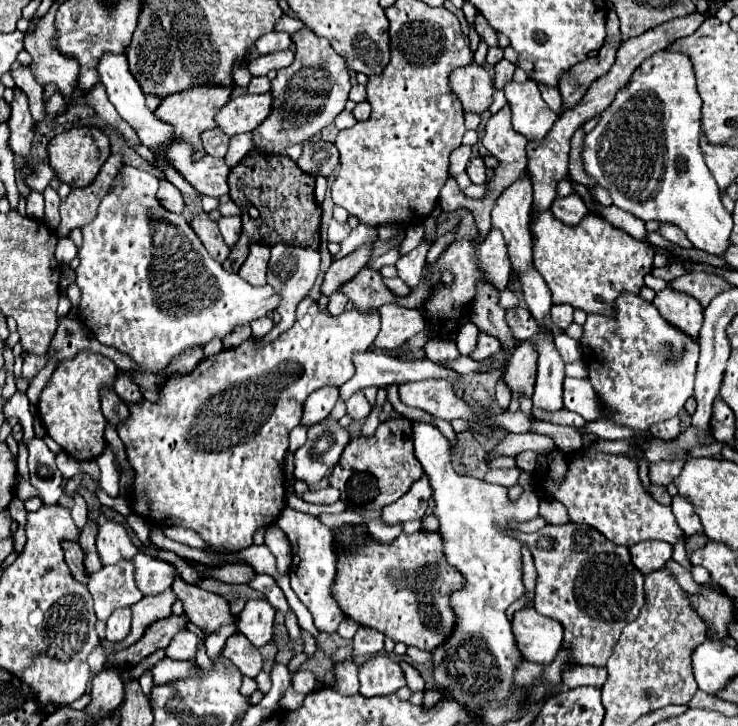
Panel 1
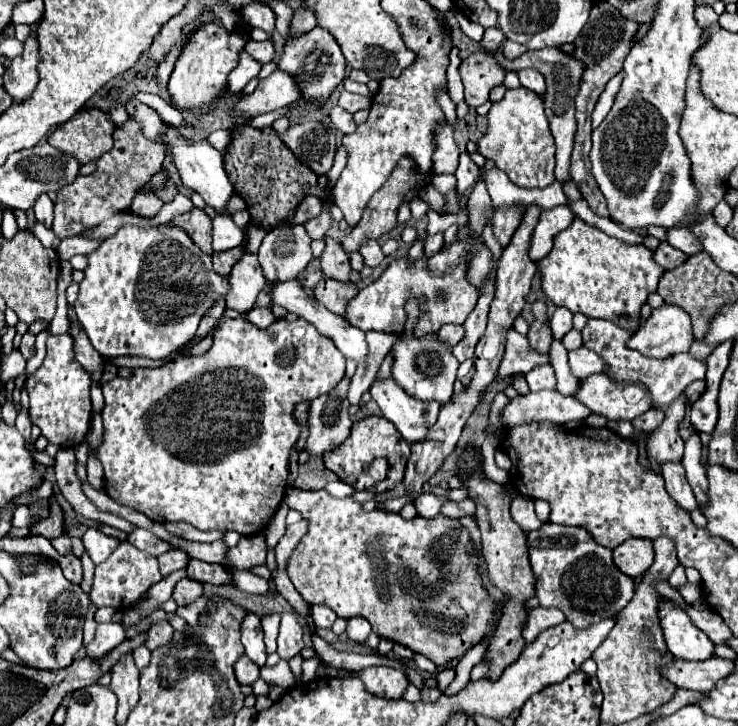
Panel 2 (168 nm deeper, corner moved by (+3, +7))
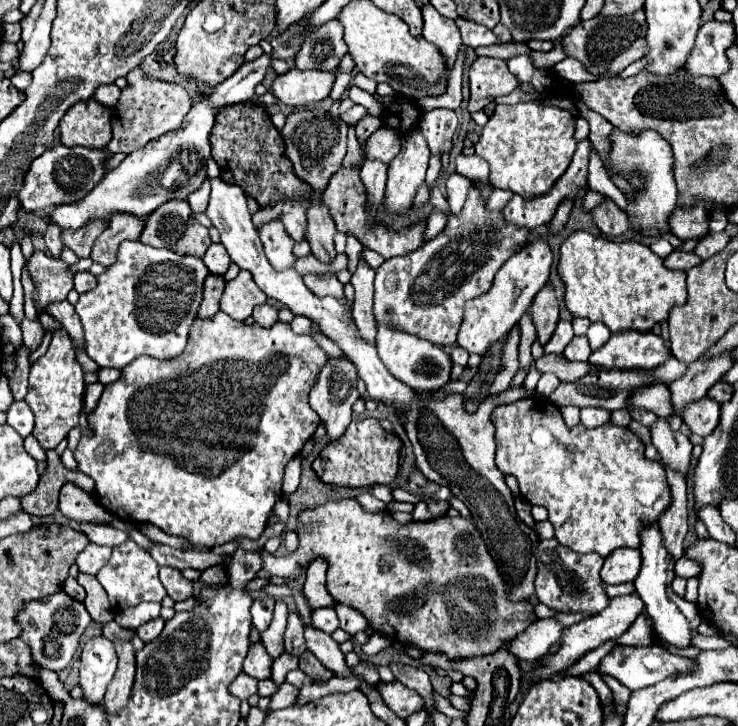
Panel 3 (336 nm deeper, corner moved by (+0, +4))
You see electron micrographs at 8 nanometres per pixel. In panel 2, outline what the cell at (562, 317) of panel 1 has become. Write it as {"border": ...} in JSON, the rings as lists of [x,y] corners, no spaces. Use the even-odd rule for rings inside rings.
{"border":[[[558,307],[550,319],[554,339],[562,339],[572,329],[572,313],[564,307]]]}

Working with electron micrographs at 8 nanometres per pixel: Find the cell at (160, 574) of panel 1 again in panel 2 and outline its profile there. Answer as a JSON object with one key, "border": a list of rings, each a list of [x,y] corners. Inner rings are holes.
{"border":[[[170,549],[170,551],[162,553],[158,557],[158,561],[160,561],[160,573],[166,577],[168,573],[172,573],[176,569],[186,569],[190,555],[184,549]]]}

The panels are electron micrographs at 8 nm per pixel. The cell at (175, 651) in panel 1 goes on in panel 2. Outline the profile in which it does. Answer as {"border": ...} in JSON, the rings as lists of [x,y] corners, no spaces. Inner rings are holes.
{"border":[[[156,621],[156,623],[148,629],[148,637],[146,637],[144,645],[152,651],[152,649],[168,643],[168,641],[172,639],[172,633],[174,633],[174,629],[170,627],[168,621]]]}

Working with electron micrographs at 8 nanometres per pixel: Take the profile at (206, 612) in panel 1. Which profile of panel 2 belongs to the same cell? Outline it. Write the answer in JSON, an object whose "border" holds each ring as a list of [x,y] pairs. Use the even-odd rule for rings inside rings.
{"border":[[[180,579],[180,581],[176,583],[176,587],[174,587],[172,599],[174,599],[180,607],[184,607],[184,605],[196,601],[200,595],[202,595],[202,583],[198,583],[198,581],[194,581],[194,579]]]}

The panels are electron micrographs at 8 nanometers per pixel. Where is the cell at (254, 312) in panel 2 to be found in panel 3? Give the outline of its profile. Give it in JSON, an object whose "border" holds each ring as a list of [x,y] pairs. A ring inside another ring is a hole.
{"border":[[[269,304],[257,306],[253,310],[253,320],[255,320],[255,324],[259,324],[263,328],[271,328],[277,322],[277,310],[273,306],[269,306]]]}

